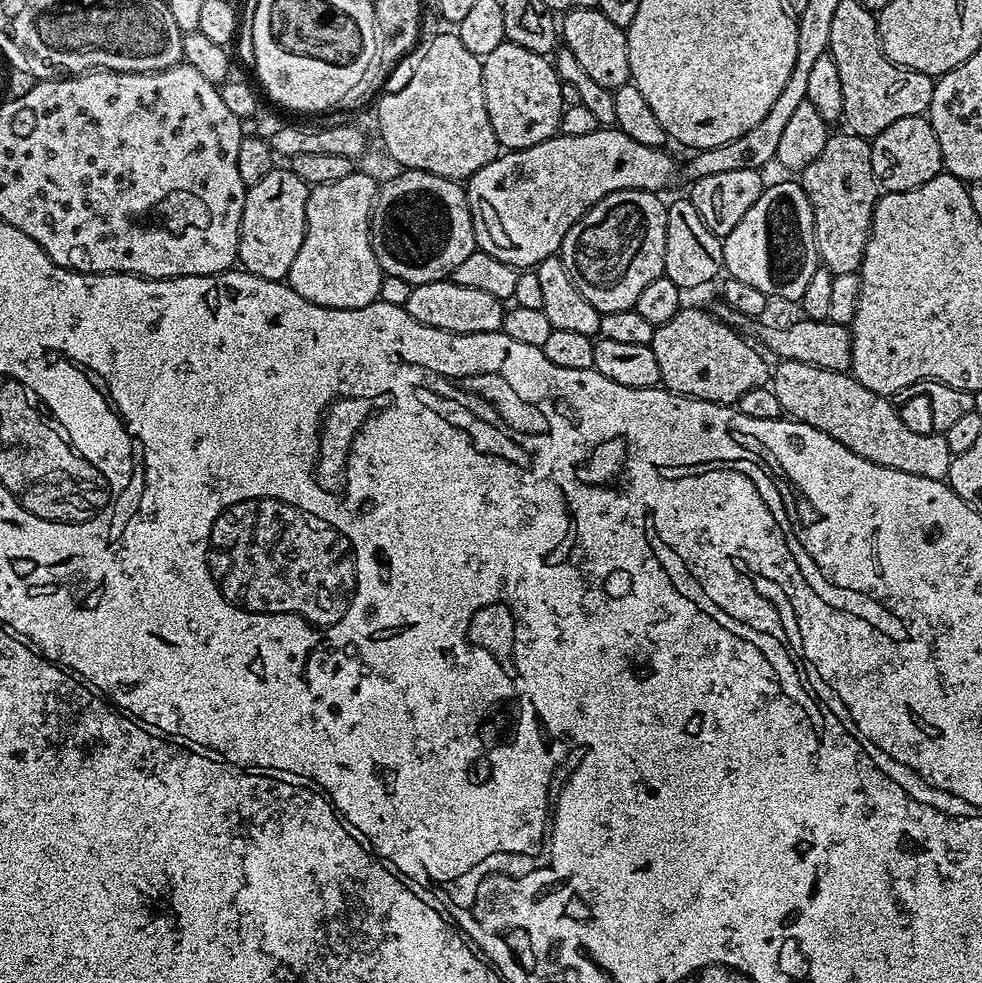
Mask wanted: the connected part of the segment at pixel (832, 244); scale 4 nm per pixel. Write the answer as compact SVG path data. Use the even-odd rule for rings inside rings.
M847 130L841 132L841 136L829 135L826 146L822 146L822 154L798 176L814 214L817 261L833 276L859 273L878 199L874 166L870 162L871 143Z

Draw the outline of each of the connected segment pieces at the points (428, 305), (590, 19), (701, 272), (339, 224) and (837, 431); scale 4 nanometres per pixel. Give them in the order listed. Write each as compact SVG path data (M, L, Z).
M450 278L433 284L415 285L404 307L422 326L434 326L434 330L446 330L456 336L498 332L504 327L505 301L486 294L483 290L473 290L471 286L458 286Z
M597 7L574 8L563 13L562 44L570 49L574 58L578 58L582 70L586 70L586 75L594 78L598 86L615 90L631 81L628 33L614 26Z
M691 199L676 200L667 205L666 214L666 254L664 255L664 275L681 290L700 288L708 284L716 275L721 275L724 266L724 245L721 237L713 234L710 226L702 222L702 214L694 210Z
M354 170L338 182L318 184L309 191L306 202L306 234L286 281L300 297L315 305L332 309L361 309L379 299L383 272L374 254L370 235L377 187L378 180L370 173Z
M782 360L775 365L771 373L770 387L774 394L778 394L778 402L782 402L784 413L795 423L822 430L822 434L826 434L829 440L858 454L858 458L866 458L866 462L874 462L890 470L902 470L902 474L918 474L918 478L944 480L947 477L953 454L950 446L946 446L946 438L943 435L917 434L915 430L910 430L910 426L902 422L896 405L889 397L880 396L874 390L866 390L866 386L862 386L862 382L858 382L855 376L848 372L831 372L818 366L810 366L806 362Z

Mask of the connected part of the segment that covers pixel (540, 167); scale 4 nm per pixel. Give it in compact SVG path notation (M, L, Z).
M597 126L594 134L581 134L579 138L570 138L559 134L551 136L546 142L538 142L538 146L529 148L517 148L515 150L505 151L497 155L496 159L491 160L482 170L478 170L473 176L468 177L466 181L466 191L468 194L468 205L470 206L470 218L474 222L474 238L479 251L486 254L494 254L498 262L506 262L512 268L517 270L532 270L536 265L541 264L546 258L559 253L562 242L574 222L578 222L590 208L596 205L602 198L614 194L618 190L642 190L643 192L663 193L663 188L672 180L672 175L678 172L678 164L672 161L672 156L664 148L655 148L654 146L642 146L642 142L634 142L630 134L622 134L620 129L615 126Z

